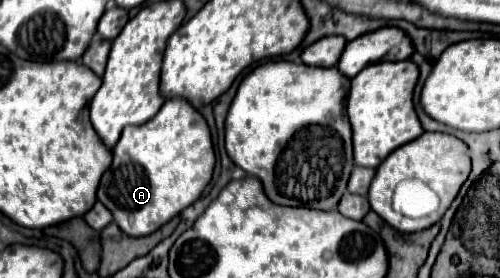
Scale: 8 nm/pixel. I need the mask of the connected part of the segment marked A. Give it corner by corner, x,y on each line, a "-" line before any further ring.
167,100
147,124
121,132
121,140
113,148
113,162
101,178
97,200
109,208
115,224
127,236
149,236
201,196
213,168
215,152
205,118
185,100

